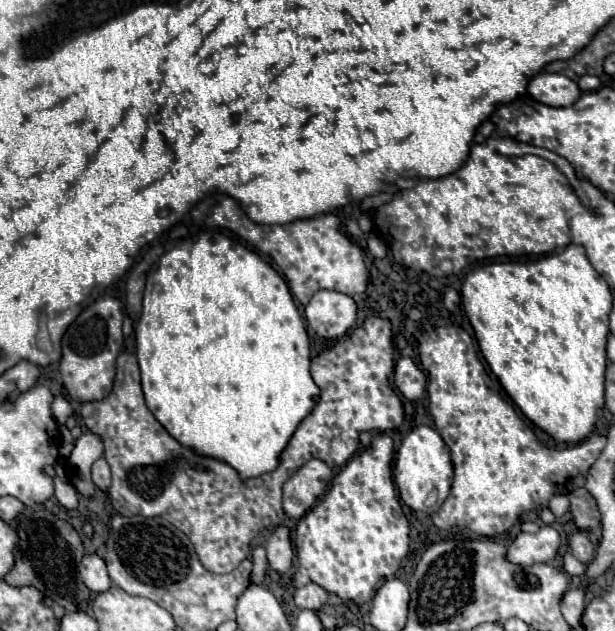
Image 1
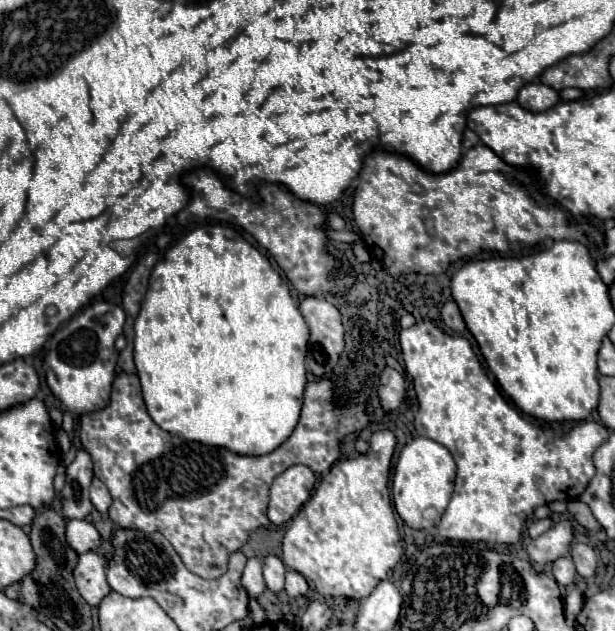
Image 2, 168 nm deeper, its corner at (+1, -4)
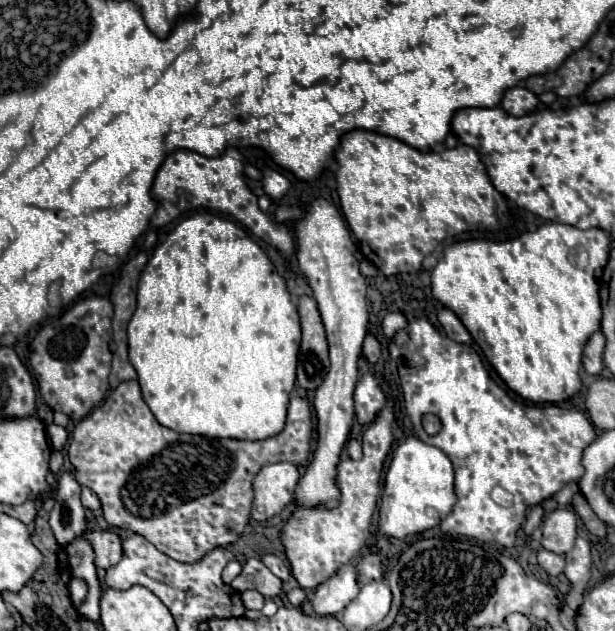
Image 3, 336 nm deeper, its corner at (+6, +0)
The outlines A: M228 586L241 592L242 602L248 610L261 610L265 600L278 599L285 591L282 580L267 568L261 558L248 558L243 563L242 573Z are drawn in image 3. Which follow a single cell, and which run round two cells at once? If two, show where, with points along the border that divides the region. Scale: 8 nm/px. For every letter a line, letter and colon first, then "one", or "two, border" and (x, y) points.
A: two, border (241, 592), (245, 589), (255, 589), (265, 599)

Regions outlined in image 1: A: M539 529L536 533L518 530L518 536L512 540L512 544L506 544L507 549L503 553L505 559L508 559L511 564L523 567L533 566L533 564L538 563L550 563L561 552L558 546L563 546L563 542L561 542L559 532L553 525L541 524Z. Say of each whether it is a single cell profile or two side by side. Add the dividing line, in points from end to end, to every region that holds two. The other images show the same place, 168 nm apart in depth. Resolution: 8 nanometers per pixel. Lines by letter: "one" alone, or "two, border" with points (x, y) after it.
A: one

